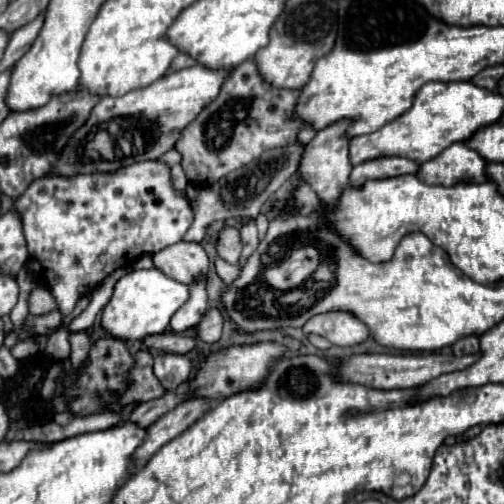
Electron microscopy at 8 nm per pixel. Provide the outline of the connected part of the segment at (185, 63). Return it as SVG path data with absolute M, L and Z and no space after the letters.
M180 53L180 55L174 59L170 71L180 71L180 69L186 69L186 67L194 67L196 63L198 63L198 61L196 61L194 57L190 57L188 53Z

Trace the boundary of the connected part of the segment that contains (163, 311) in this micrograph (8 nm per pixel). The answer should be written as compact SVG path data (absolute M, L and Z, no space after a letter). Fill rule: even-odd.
M136 269L116 283L114 295L102 311L102 325L108 335L118 339L142 339L144 335L164 333L168 321L188 301L188 297L190 285L174 281L158 269Z

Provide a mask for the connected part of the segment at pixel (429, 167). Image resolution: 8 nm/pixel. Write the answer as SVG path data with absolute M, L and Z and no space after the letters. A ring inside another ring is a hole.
M466 143L450 145L434 161L422 163L422 167L418 171L418 177L426 183L432 183L432 185L458 185L458 181L462 181L462 183L486 183L488 181L486 159L482 159L478 155L478 151L470 149Z

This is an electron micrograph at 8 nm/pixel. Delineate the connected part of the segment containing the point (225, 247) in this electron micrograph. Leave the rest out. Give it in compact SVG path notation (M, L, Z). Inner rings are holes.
M224 229L218 235L218 243L216 243L216 253L218 257L222 257L224 261L236 265L242 253L242 241L240 241L240 233L236 229Z

